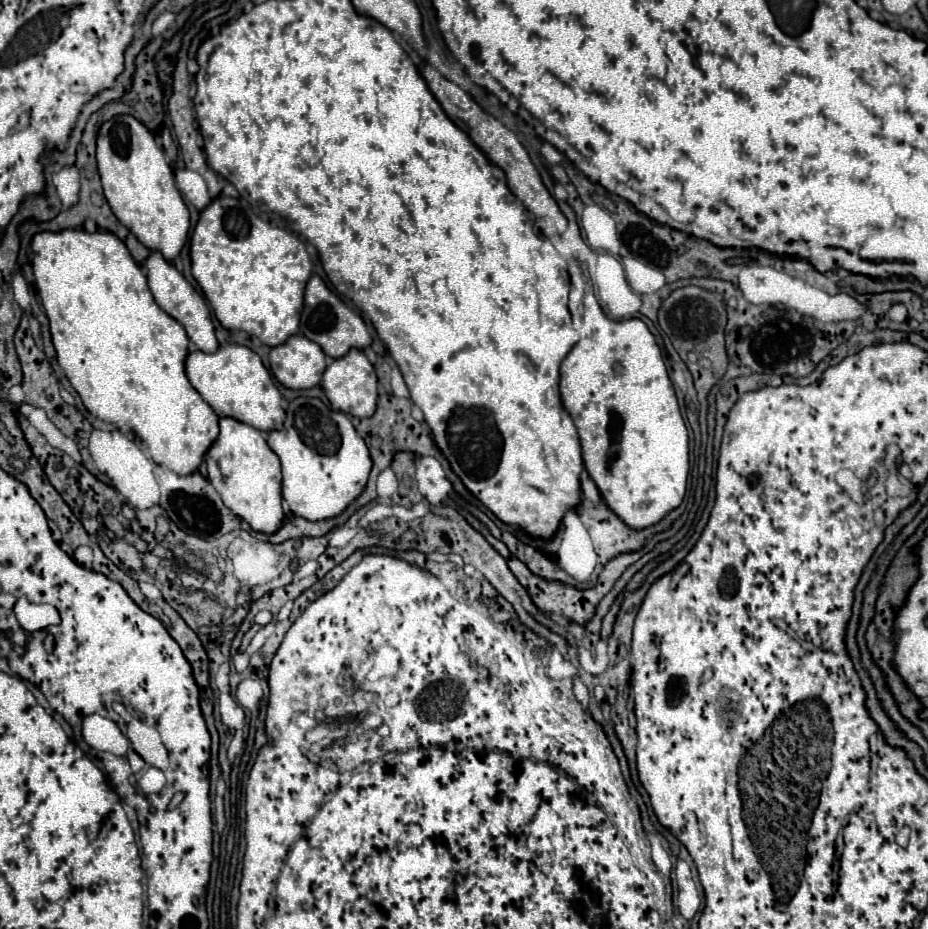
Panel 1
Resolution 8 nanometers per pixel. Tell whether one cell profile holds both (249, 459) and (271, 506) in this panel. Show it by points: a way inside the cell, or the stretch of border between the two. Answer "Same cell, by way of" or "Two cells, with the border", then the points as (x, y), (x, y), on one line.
Same cell, by way of (266, 495)

